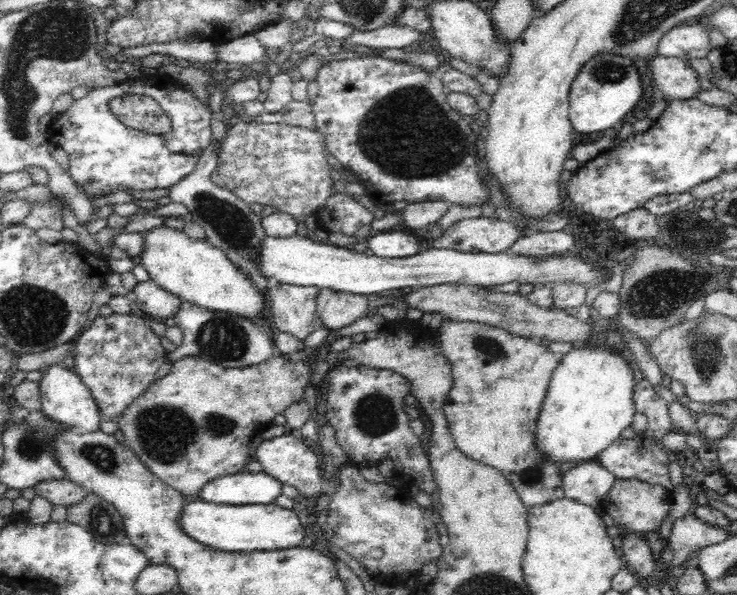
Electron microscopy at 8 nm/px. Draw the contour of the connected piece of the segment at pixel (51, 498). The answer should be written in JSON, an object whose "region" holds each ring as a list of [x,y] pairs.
{"region":[[[68,480],[43,481],[34,487],[38,496],[46,498],[54,506],[70,507],[81,502],[88,492]]]}

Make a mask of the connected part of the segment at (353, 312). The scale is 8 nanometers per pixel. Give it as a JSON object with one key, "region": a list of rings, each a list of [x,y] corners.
{"region":[[[323,288],[315,298],[324,327],[338,330],[356,322],[368,312],[366,295]]]}

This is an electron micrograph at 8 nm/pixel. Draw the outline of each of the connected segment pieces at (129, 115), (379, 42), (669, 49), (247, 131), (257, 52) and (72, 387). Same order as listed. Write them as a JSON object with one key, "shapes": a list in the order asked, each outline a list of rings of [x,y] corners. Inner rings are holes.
{"shapes":[[[[130,95],[111,102],[114,117],[134,130],[150,134],[166,134],[171,129],[171,120],[154,99],[146,95]]],[[[390,24],[374,31],[356,31],[346,38],[350,45],[378,49],[404,49],[420,37],[415,28]]],[[[704,22],[676,26],[661,38],[656,54],[665,57],[676,57],[684,60],[706,58],[712,50],[709,30]]],[[[234,120],[232,128],[221,142],[218,164],[216,164],[216,170],[211,174],[211,179],[215,185],[229,190],[249,205],[256,202],[263,206],[275,206],[277,211],[292,215],[302,224],[332,194],[330,191],[336,181],[330,177],[330,171],[336,168],[339,167],[334,158],[330,156],[325,146],[325,136],[319,130],[308,130],[301,126],[276,124],[275,122]]],[[[253,35],[236,38],[217,45],[217,60],[220,62],[244,66],[270,58],[272,58],[272,51],[260,45],[260,42]]],[[[63,362],[46,366],[42,371],[40,385],[41,411],[51,420],[79,434],[96,433],[100,431],[100,409],[89,388],[80,380],[72,368],[64,366]]]]}

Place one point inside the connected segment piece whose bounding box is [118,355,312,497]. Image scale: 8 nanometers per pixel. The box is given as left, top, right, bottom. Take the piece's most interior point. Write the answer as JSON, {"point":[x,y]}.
{"point":[167,426]}

